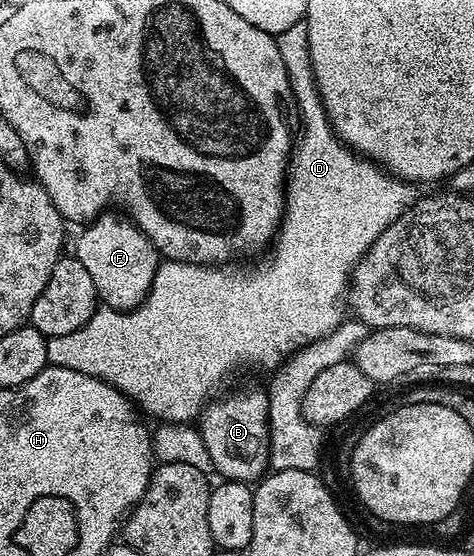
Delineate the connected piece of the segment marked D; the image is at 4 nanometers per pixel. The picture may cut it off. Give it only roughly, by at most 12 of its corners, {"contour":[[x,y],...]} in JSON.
{"contour":[[306,23],[271,257],[164,259],[131,312],[47,341],[156,421],[343,323],[349,277],[417,199],[339,139]]}

